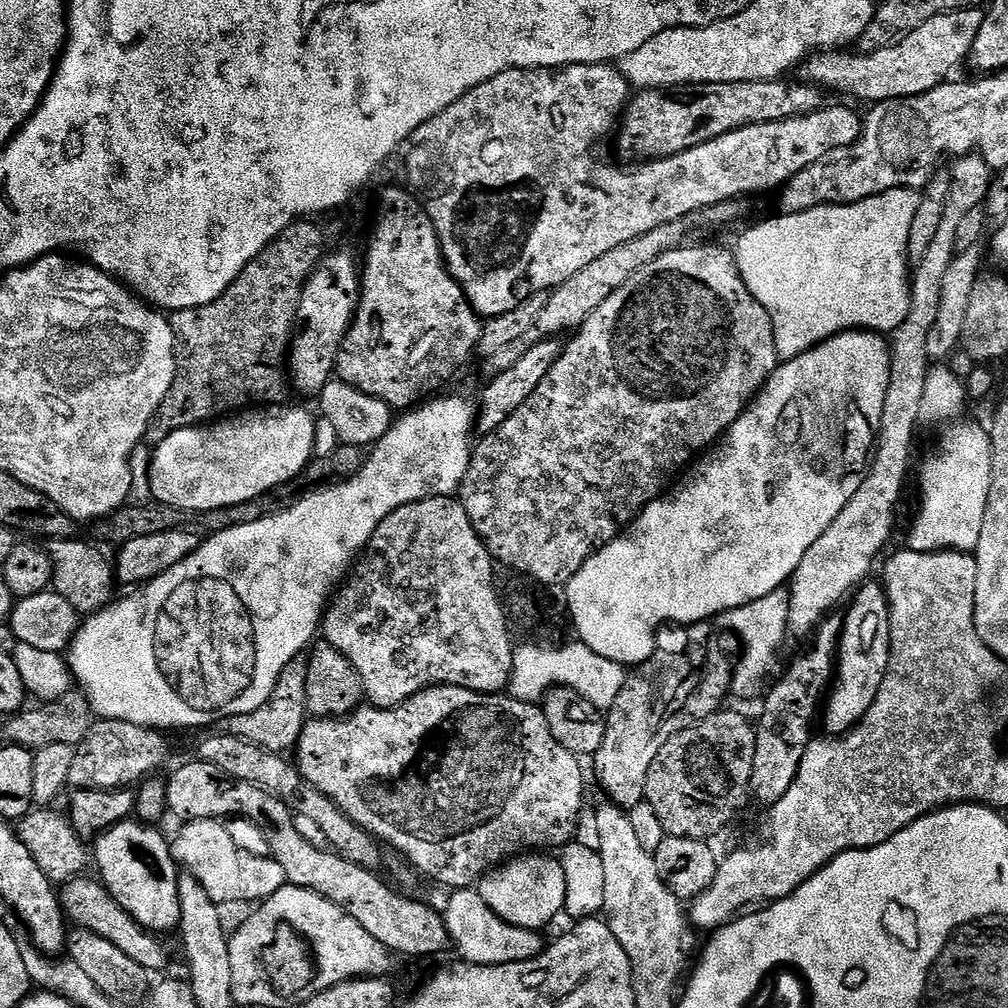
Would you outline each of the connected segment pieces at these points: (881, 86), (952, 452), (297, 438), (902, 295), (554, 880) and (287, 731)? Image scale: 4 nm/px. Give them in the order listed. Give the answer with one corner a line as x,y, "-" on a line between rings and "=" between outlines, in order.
967,8
952,12
948,16
930,18
918,30
914,30
908,36
902,36
890,48
878,48
874,52
864,52
855,56
852,50
825,50
817,52
803,61
803,79
809,84
823,86
829,93
845,92
846,95
856,95
860,100
897,100
898,98
910,98
918,94
926,94
934,90
938,85
945,83
948,76
960,63
967,61
972,55
974,38
978,38
978,30
982,30
982,22
986,15
984,8
=
956,424
948,428
940,436
940,453
932,456
924,464
920,472
920,513
908,532
907,547
914,552
967,552
971,553
978,546
978,534
982,534
982,518
986,514
986,498
990,498
990,466
992,465
992,438
987,427
980,424
=
260,406
207,426
180,426
156,448
148,484
152,487
151,499
158,504
169,504
181,512
203,514
210,510
229,508
250,498
258,498
274,486
294,479
313,459
317,417
304,408
289,406
=
895,188
889,192
878,194
874,198
866,198
862,202
853,204
823,204
814,210
806,210
798,214
776,214
773,220
766,220
762,224
756,224
734,247
736,265
750,290
750,294
758,302
762,302
764,309
770,314
774,326
774,342
776,343
776,355
781,361
798,358
806,350
814,345
837,336
840,332
863,330
866,332
879,332
891,334
906,318
912,301
912,289
910,287
910,261
908,259
908,239
910,238
910,222
914,222
914,210
918,210
919,195
910,188
=
521,854
487,873
479,881
478,890
486,906
506,922
519,928
544,930
556,915
564,912
566,874
555,855
=
301,654
293,658
282,670
280,680
272,696
258,710
250,710
250,714
238,714
231,716
226,721
226,730
231,736
246,738
251,744
262,746
268,752
288,754
295,749
296,743
304,725
310,719
308,703
306,702
306,676
308,674
308,656

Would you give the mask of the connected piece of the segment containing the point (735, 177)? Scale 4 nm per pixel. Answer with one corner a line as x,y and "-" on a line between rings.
615,63
611,64
571,64
569,68
562,68
553,71
551,68
511,68
506,70
502,74
498,74
494,78
490,78
486,82
482,82
476,88
473,88
471,92
466,93
462,98
458,98
458,102
454,102
446,110
442,110
434,118
430,118
422,126
418,126
418,130
414,130
414,134
409,138
406,151
408,151
408,157
404,160
404,168
408,171
408,181
406,181
407,187
411,189
417,200
420,201
421,206
426,210
426,214
430,218
430,222
434,222
434,230
438,234
440,239
440,249
444,255
444,265
448,267
448,272
460,283
462,290
466,294
466,298
470,302
470,306
479,314
482,318
491,318
494,316
501,316
506,314
506,310
514,310
514,306
519,304
525,304
529,296
533,292
551,292
553,288
556,288
562,282
566,282
566,278
571,278
573,274
578,274
578,270
583,270
585,266
590,266
590,262
595,262
597,258
602,258
602,254
610,254
610,250
614,250
614,246
622,246
622,242
630,242
630,238
638,238
639,236
645,236
650,234
650,230
654,230
654,226
666,226
666,222
674,222
675,220
681,220
686,218
690,214
700,212
704,208
712,208
718,202
726,202
727,200
739,200
741,198
751,197
751,192
768,192
773,190
779,190
787,184
790,178
794,178
794,174
798,174
798,170
806,170
806,166
814,166
814,162
818,162
818,158
823,158
830,150
838,150
842,146
850,146
860,137
860,129
862,127
862,116
861,113
856,113
854,109
847,108
844,104
836,104
831,106
825,106
818,109
817,112
806,113
804,115
786,117
780,121
770,121
767,124
754,124
748,125
742,129
736,129
733,132
722,134
721,137
714,138
713,141
708,141
704,145
694,146
693,149
688,149
685,152
679,152
673,156
665,156
662,160
649,160
647,162
637,163
637,168
624,168
620,169
616,164
607,164
600,156
592,156
592,151
607,138
608,135
617,131
618,125
621,122
621,117
624,115
625,108
628,107
630,99
630,85
628,79
622,75
619,67

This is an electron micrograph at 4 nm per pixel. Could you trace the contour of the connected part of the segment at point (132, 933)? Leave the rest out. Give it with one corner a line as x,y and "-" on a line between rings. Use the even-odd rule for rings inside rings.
77,878
69,880
67,884
59,889
58,895
60,905
64,908
65,917
77,929
93,932
118,946
122,954
134,958
138,966
147,968
149,973
156,974
159,968
164,968
168,964
168,948
163,944
159,935
153,934
147,928
143,928
122,906
118,906
116,899
109,894
99,879

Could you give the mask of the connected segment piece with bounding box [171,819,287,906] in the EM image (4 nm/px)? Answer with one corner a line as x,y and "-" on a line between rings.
200,819
187,821
181,827
183,829
179,832
176,840
171,841
172,856
175,858
177,865
193,874
200,881
202,887
205,888
206,894
219,906
240,904
243,900
259,902
283,888
287,883
287,876
281,864
270,856
262,858
260,856
247,856
246,853
240,852
237,842
225,826
225,823
218,820

